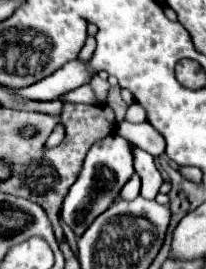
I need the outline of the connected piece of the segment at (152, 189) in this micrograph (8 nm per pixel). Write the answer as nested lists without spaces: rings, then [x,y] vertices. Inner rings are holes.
[[[132,145],[132,153],[134,153],[134,169],[142,179],[140,195],[146,199],[154,199],[162,185],[162,175],[154,165],[154,157],[136,145]]]

